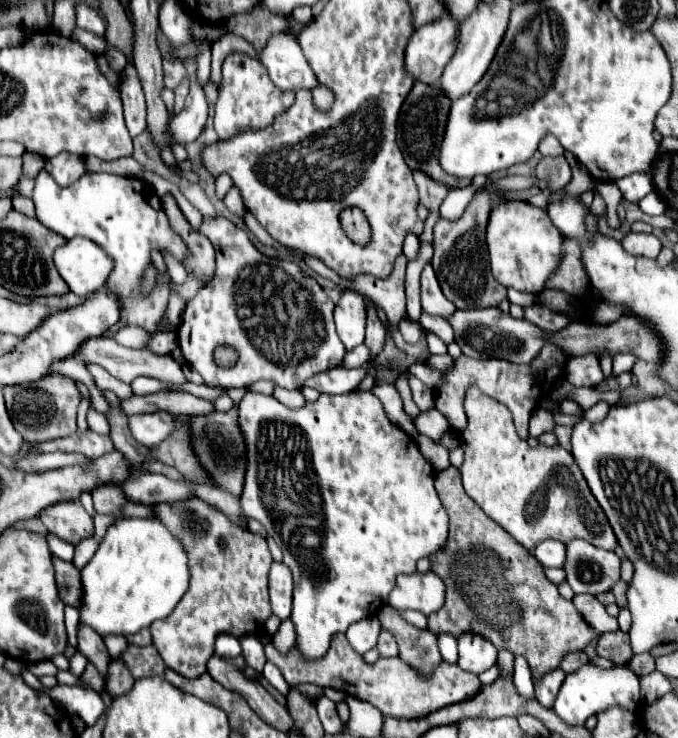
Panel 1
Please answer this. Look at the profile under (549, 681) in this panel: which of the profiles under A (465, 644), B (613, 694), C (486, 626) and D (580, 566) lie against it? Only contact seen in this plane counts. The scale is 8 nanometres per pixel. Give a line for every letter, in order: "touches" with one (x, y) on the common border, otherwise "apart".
A: apart
B: touches (558, 691)
C: touches (547, 673)
D: apart

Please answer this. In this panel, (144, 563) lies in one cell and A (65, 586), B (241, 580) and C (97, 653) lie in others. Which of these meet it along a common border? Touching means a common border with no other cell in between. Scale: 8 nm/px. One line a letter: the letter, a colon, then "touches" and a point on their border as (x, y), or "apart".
A: touches (80, 589)
B: touches (187, 567)
C: touches (92, 628)

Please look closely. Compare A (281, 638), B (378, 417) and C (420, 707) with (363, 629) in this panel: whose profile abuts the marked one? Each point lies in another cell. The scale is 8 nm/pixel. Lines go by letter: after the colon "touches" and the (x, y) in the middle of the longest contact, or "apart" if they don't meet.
A: apart
B: touches (359, 620)
C: touches (351, 644)

